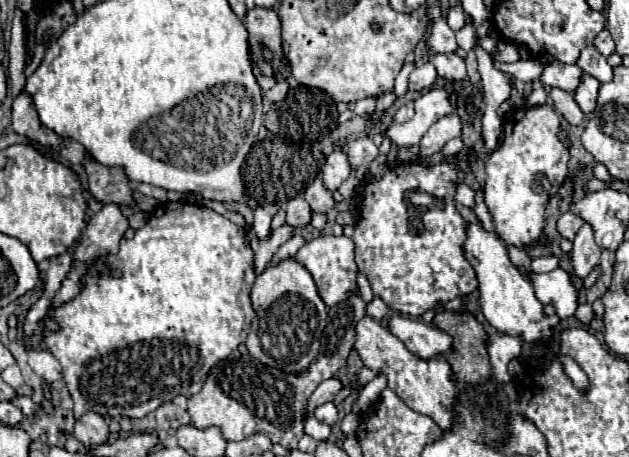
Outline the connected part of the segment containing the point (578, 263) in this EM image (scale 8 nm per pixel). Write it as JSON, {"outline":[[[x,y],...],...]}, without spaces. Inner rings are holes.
{"outline":[[[583,223],[583,227],[579,229],[573,241],[573,251],[571,251],[571,263],[575,275],[587,277],[589,271],[599,263],[599,257],[601,257],[601,249],[593,239],[593,229],[589,227],[589,223]]]}

